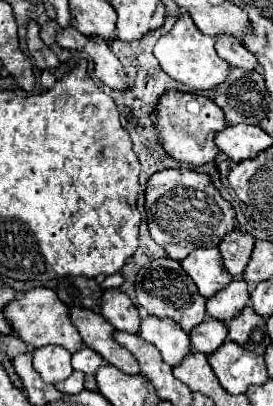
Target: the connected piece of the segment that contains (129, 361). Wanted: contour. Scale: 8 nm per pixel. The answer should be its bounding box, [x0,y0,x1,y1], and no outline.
[70,307,140,375]

